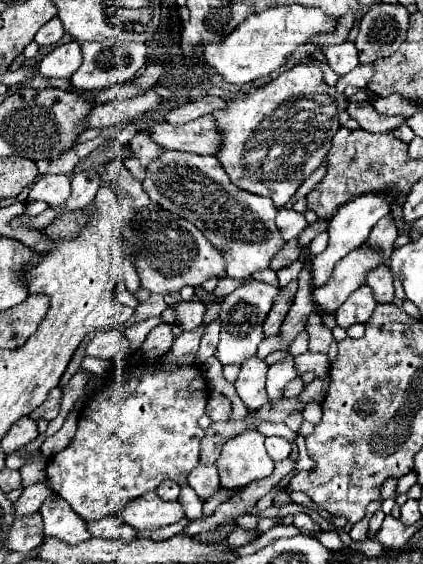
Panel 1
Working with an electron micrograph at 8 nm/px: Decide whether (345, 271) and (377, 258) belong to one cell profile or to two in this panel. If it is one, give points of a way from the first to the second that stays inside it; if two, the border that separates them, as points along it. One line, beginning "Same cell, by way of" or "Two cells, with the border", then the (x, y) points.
Same cell, by way of (360, 263)

